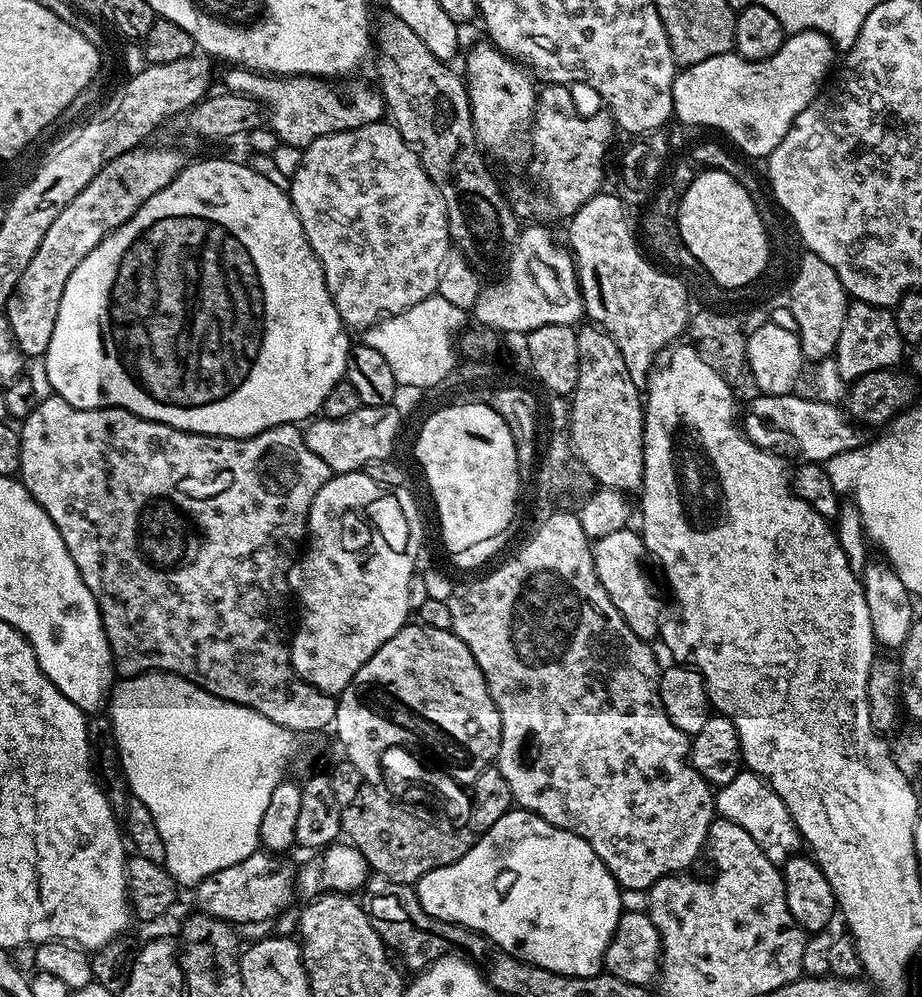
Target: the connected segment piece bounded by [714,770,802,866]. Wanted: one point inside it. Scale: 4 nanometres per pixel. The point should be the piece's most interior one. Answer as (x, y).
(750, 802)

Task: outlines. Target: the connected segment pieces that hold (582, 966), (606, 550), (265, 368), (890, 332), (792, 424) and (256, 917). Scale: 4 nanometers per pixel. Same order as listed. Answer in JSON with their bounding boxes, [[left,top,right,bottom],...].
[[415,806,622,976],[593,527,662,641],[43,160,350,438],[834,300,906,382],[744,394,865,462],[195,850,297,926]]

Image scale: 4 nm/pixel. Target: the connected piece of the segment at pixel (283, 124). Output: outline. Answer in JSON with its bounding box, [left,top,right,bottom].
[230,66,386,150]

